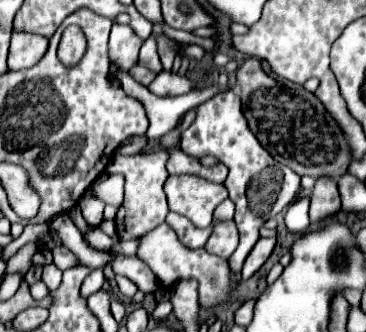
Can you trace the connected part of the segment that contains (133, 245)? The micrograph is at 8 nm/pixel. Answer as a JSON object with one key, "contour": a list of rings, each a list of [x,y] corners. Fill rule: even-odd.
{"contour":[[[114,236],[112,240],[114,240],[114,244],[112,244],[112,248],[110,248],[110,250],[120,252],[120,254],[126,254],[126,256],[132,256],[132,254],[138,250],[138,246],[140,246],[140,240],[132,240],[132,242],[118,242],[118,238],[116,238],[116,236]]]}

